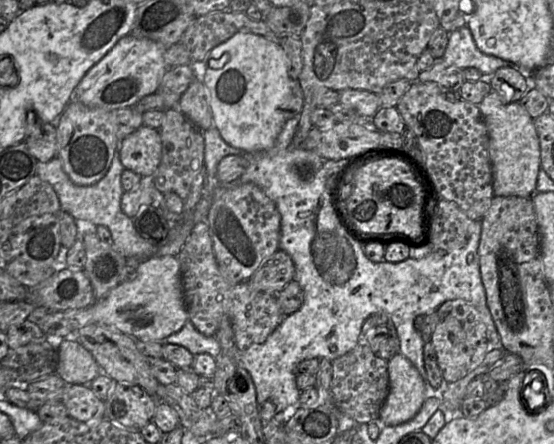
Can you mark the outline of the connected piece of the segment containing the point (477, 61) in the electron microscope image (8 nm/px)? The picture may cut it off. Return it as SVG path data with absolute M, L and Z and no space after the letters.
M466 25L449 32L449 41L442 61L460 69L476 68L484 77L491 77L502 67L514 66L498 57L482 53Z

